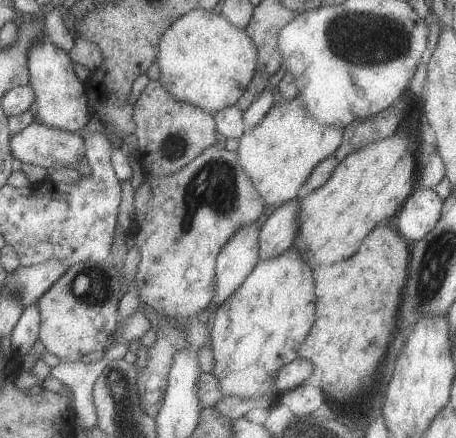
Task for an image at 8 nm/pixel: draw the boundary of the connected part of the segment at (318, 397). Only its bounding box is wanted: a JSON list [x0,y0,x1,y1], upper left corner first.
[280,381,325,417]

